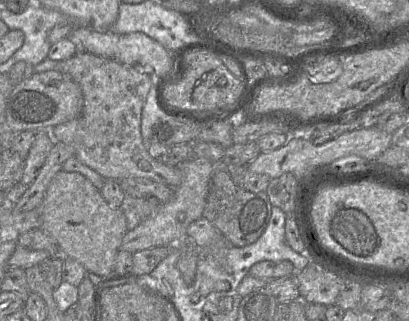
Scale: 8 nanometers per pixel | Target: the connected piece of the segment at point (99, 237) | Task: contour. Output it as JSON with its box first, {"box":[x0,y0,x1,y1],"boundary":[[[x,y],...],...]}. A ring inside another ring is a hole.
{"box":[39,171,128,278],"boundary":[[[59,171],[44,195],[39,213],[40,228],[55,239],[60,254],[82,264],[87,273],[107,278],[114,272],[116,256],[128,231],[126,217],[120,209],[110,207],[86,177]]]}

